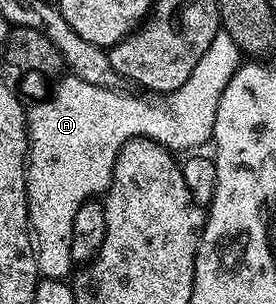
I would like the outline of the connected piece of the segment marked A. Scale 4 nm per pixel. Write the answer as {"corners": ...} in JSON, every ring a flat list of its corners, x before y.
{"corners":[[221,30,214,34,210,50,198,58,198,66,194,66,190,78,182,82,178,91,161,99,164,100,161,104,143,95,115,92,115,87,91,85,64,74,55,81,47,98,35,101,27,109,28,162,24,177,28,191,28,227,32,234,32,253,36,255,36,271,43,279,67,281,73,275,74,214,78,214,86,201,107,193,116,159,125,144,131,140,153,140,176,154,203,149,200,147,212,138,218,98,222,98,222,90,226,90,226,84,234,78,241,63,241,48,230,34]]}

